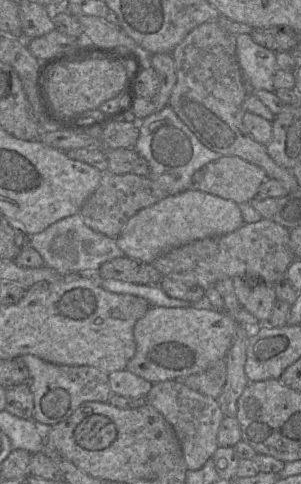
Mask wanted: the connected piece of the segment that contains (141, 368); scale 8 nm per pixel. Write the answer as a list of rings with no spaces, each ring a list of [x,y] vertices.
[[[202,302],[193,307],[150,307],[134,326],[136,352],[126,370],[151,382],[183,380],[208,369],[230,349],[238,323],[227,313],[218,312]]]

